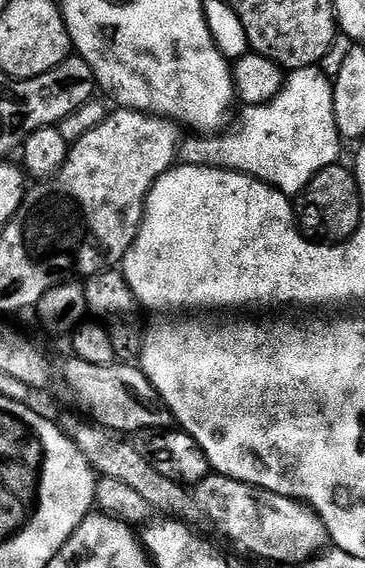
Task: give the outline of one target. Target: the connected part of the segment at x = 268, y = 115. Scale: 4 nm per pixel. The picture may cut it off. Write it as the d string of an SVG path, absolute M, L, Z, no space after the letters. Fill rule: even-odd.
M319 65L293 69L285 79L283 87L275 99L267 104L249 105L242 111L240 128L236 132L211 136L188 137L178 148L179 159L186 164L200 168L220 168L241 172L268 184L285 196L294 198L304 191L306 185L326 166L337 163L344 146L337 130L334 114L333 81Z

